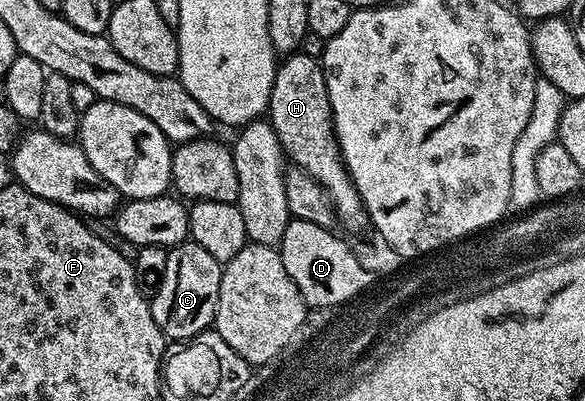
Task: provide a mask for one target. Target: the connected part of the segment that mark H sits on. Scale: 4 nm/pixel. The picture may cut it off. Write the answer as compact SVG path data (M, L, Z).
M294 51L278 64L275 83L271 87L267 120L273 126L275 135L279 135L286 158L324 187L337 212L338 222L349 229L366 228L369 216L341 158L341 148L333 130L331 99L327 95L327 83L318 58Z

